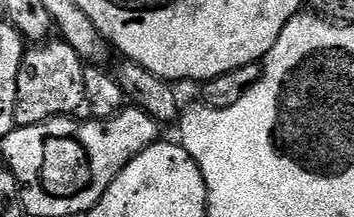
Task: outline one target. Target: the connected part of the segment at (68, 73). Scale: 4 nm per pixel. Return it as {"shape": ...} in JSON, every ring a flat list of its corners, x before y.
{"shape":[[50,39,27,48,20,67,20,91,17,92,16,101,19,125,35,125,63,115,73,115,78,119,89,118,90,104,88,95,84,95,86,68,82,57,61,39]]}

